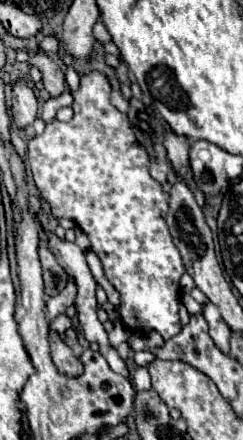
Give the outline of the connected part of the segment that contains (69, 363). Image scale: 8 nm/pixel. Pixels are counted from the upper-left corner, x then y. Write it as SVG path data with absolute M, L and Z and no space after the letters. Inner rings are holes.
M50 333L50 351L52 351L52 359L56 369L60 369L60 373L68 373L68 377L76 377L76 373L80 373L80 361L74 357L72 349L68 347L66 341L60 339L58 333Z

